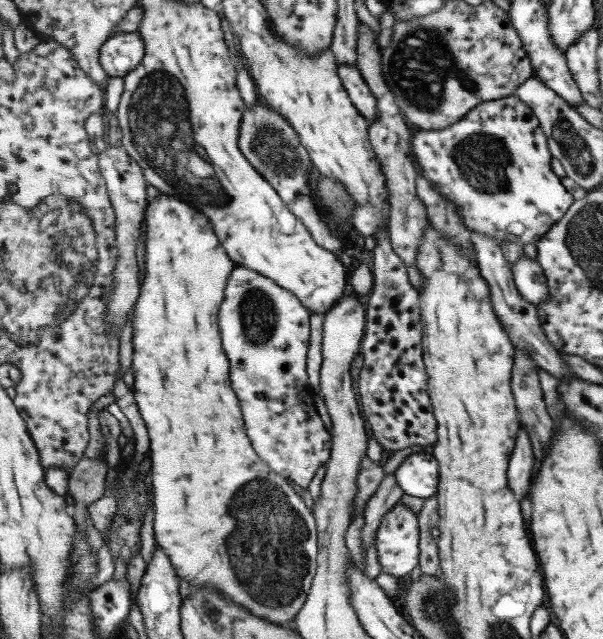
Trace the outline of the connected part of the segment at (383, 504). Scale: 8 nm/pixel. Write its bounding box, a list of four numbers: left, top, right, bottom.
[360,472,405,580]

